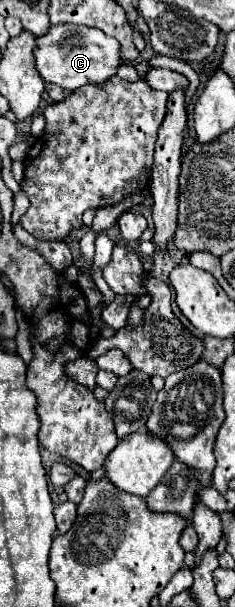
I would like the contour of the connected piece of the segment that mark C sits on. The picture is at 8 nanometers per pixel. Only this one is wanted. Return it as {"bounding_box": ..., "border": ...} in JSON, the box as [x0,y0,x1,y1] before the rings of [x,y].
{"bounding_box":[35,24,119,92],"border":[[[75,24],[51,26],[45,36],[37,38],[35,48],[37,70],[47,84],[57,84],[67,92],[73,92],[85,84],[101,84],[117,72],[119,66],[119,44],[105,36],[97,28],[85,28]]]}

